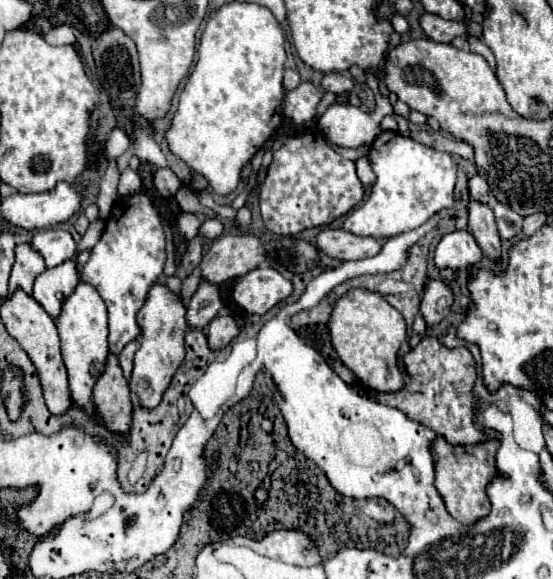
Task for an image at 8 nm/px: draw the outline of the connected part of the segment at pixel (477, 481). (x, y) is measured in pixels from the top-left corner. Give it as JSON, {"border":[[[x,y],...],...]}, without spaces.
{"border":[[[438,436],[436,442],[432,444],[434,460],[436,460],[436,488],[444,496],[448,512],[466,526],[476,524],[480,518],[488,516],[490,502],[488,502],[486,486],[494,478],[498,478],[498,470],[496,470],[498,446],[500,446],[500,440],[496,436],[474,446],[452,446],[442,436]]]}

